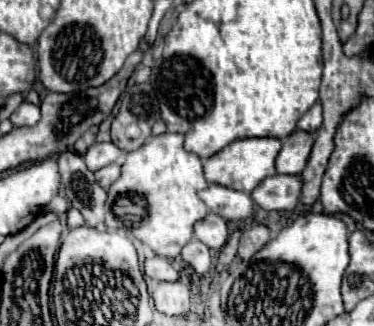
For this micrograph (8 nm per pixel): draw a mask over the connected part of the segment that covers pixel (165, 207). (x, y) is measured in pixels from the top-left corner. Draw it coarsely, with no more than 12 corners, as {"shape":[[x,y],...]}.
{"shape":[[180,134],[152,136],[130,152],[106,200],[146,200],[130,232],[176,258],[208,214],[202,160]]}

